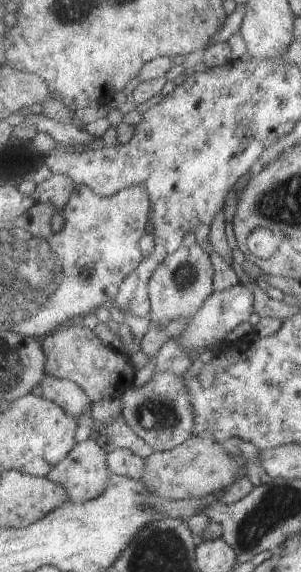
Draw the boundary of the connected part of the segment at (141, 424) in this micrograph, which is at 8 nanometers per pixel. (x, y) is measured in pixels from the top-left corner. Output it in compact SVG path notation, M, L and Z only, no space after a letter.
M157 370L144 386L133 386L122 399L122 414L136 434L157 452L175 449L195 435L196 411L190 387L174 371Z

